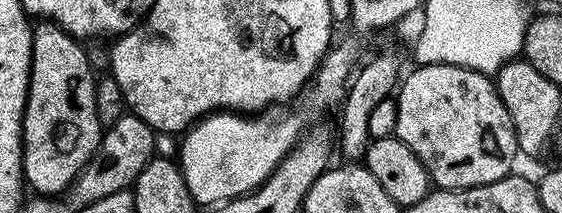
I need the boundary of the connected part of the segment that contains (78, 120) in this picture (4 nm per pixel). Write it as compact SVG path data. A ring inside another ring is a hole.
M40 23L32 30L32 66L28 98L24 108L22 139L24 140L24 179L29 190L41 197L54 197L72 185L72 180L83 171L100 145L102 126L94 107L97 78L92 77L92 65L81 42L62 27Z

